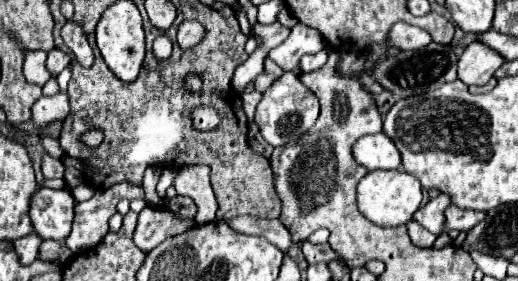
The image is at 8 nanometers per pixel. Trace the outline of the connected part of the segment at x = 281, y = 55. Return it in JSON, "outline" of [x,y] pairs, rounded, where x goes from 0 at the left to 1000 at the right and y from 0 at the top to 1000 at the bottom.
{"outline":[[[571,85],[562,103],[560,128],[533,171],[525,171],[517,185],[517,199],[544,242],[544,249],[560,249],[568,263],[575,256],[575,221],[587,192],[614,181],[614,164],[620,174],[627,164],[624,128],[606,100],[595,100],[591,85]]]}

